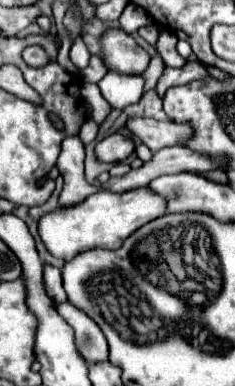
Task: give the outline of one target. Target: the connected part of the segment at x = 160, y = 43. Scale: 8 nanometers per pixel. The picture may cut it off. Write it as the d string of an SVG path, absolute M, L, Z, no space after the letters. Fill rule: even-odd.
M165 30L165 32L159 36L159 40L157 40L157 50L159 50L159 54L161 54L161 58L163 58L163 62L165 62L167 66L179 68L181 64L185 62L185 58L181 58L181 56L177 54L175 44L177 44L177 36L175 36L173 32Z

